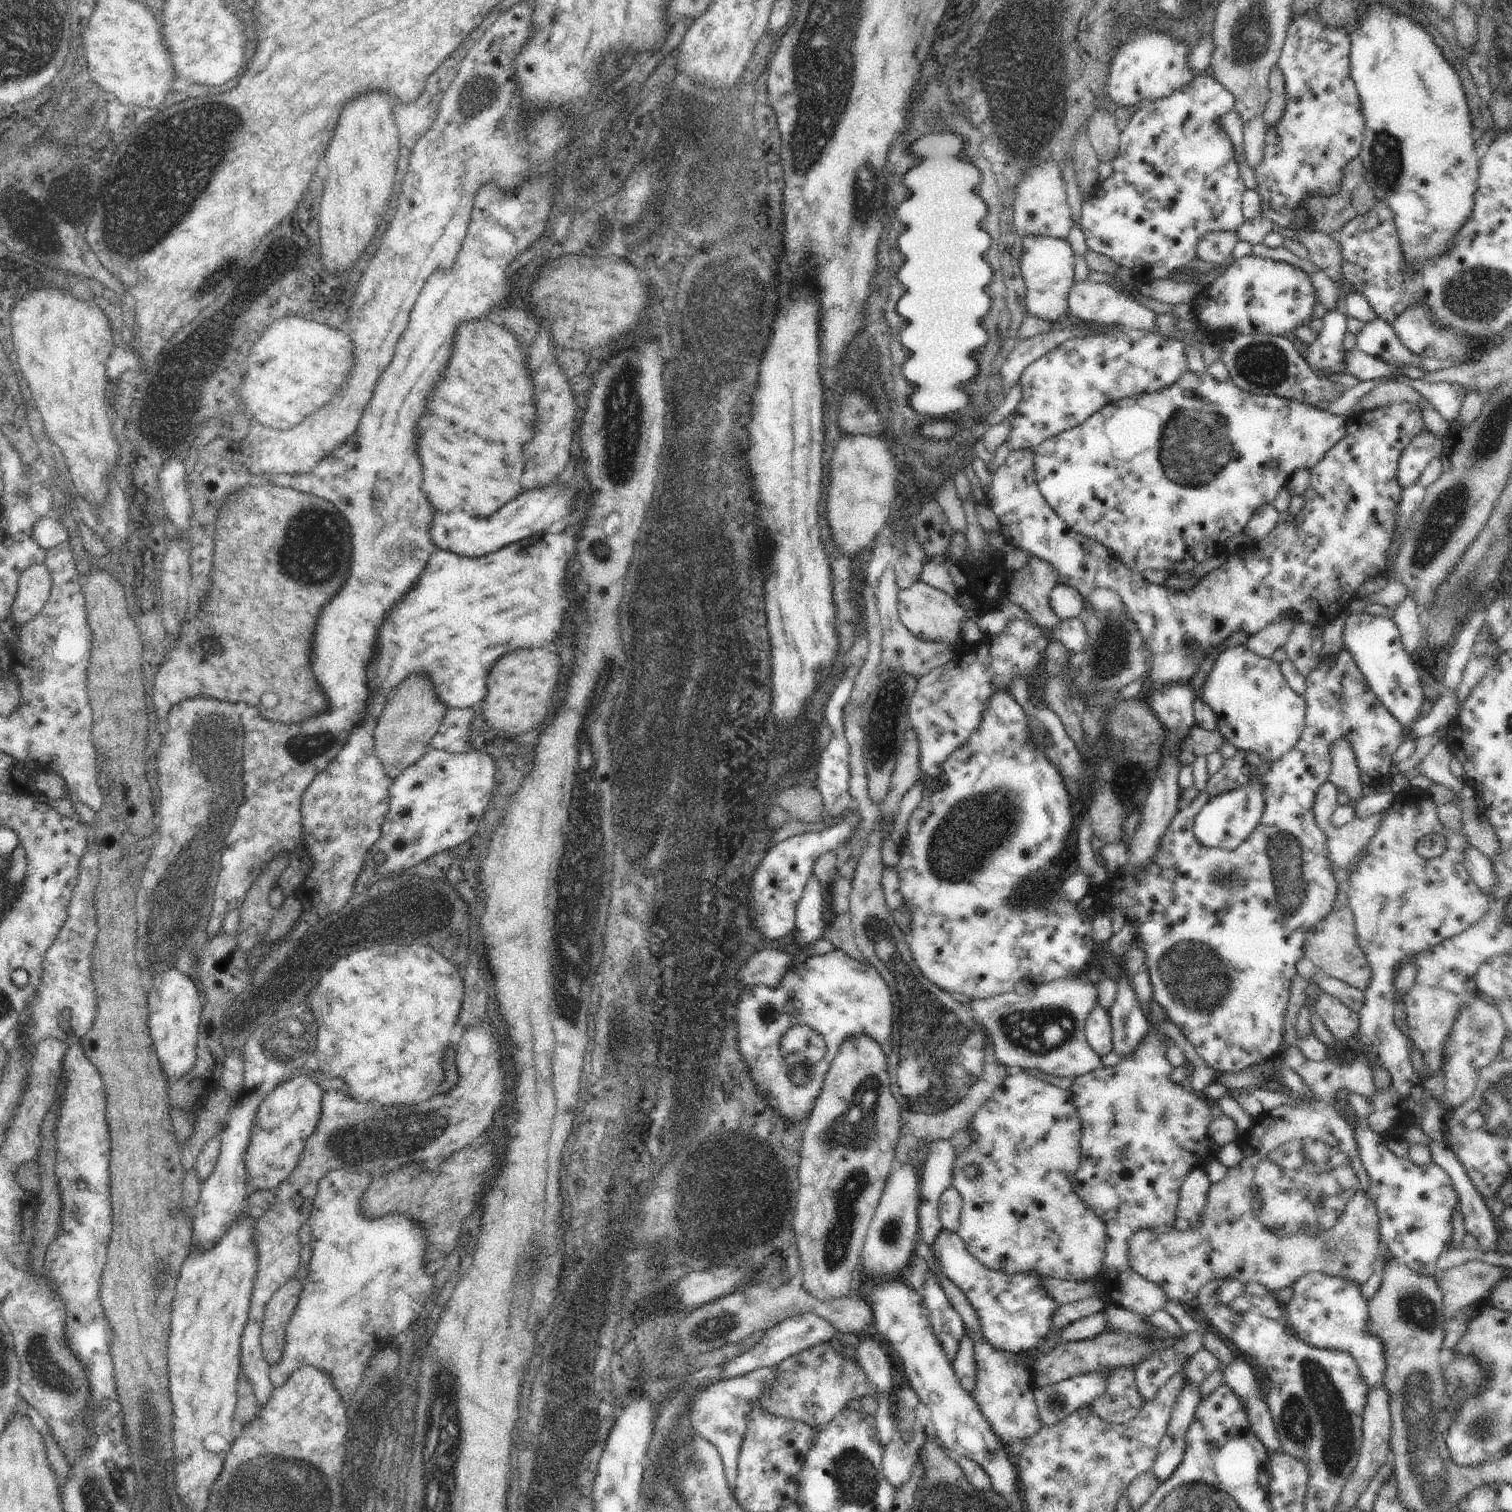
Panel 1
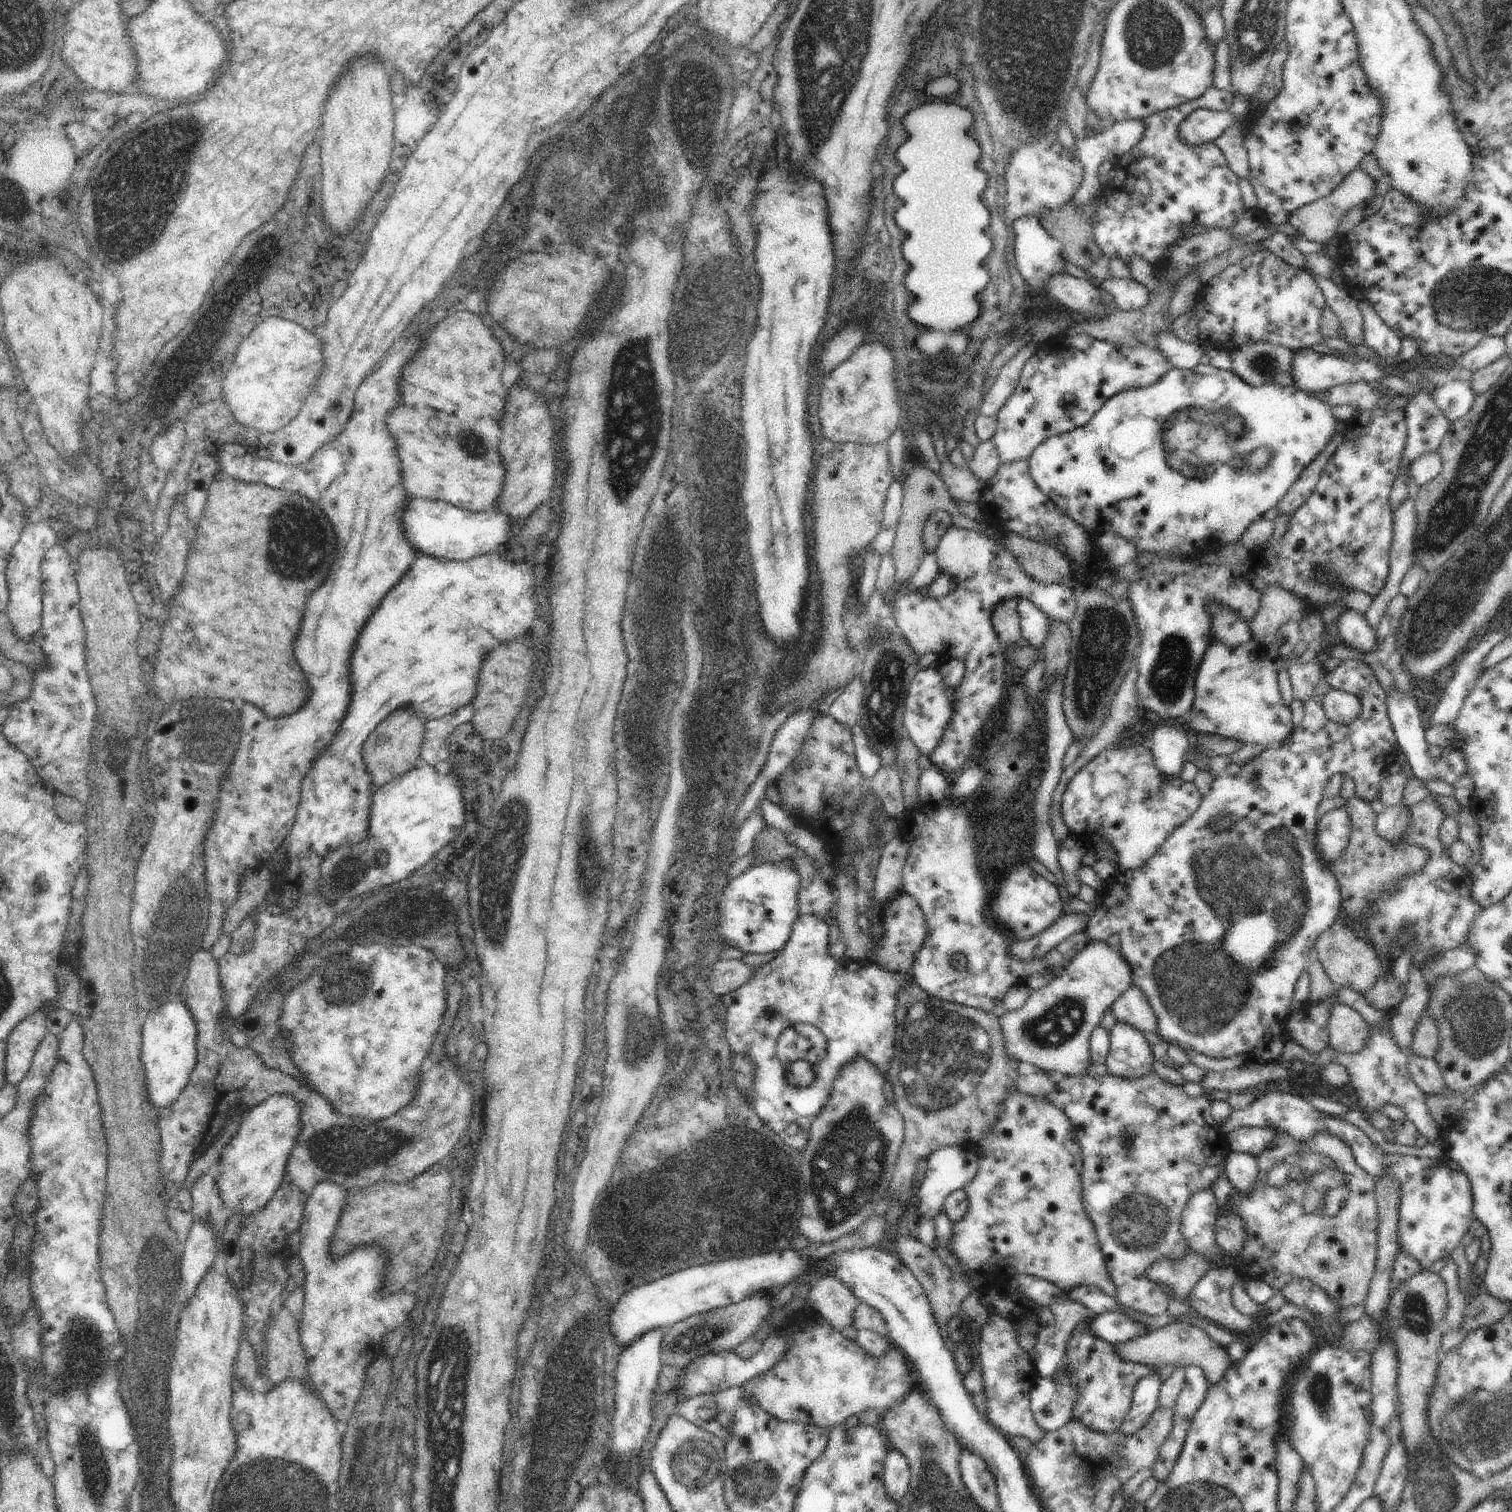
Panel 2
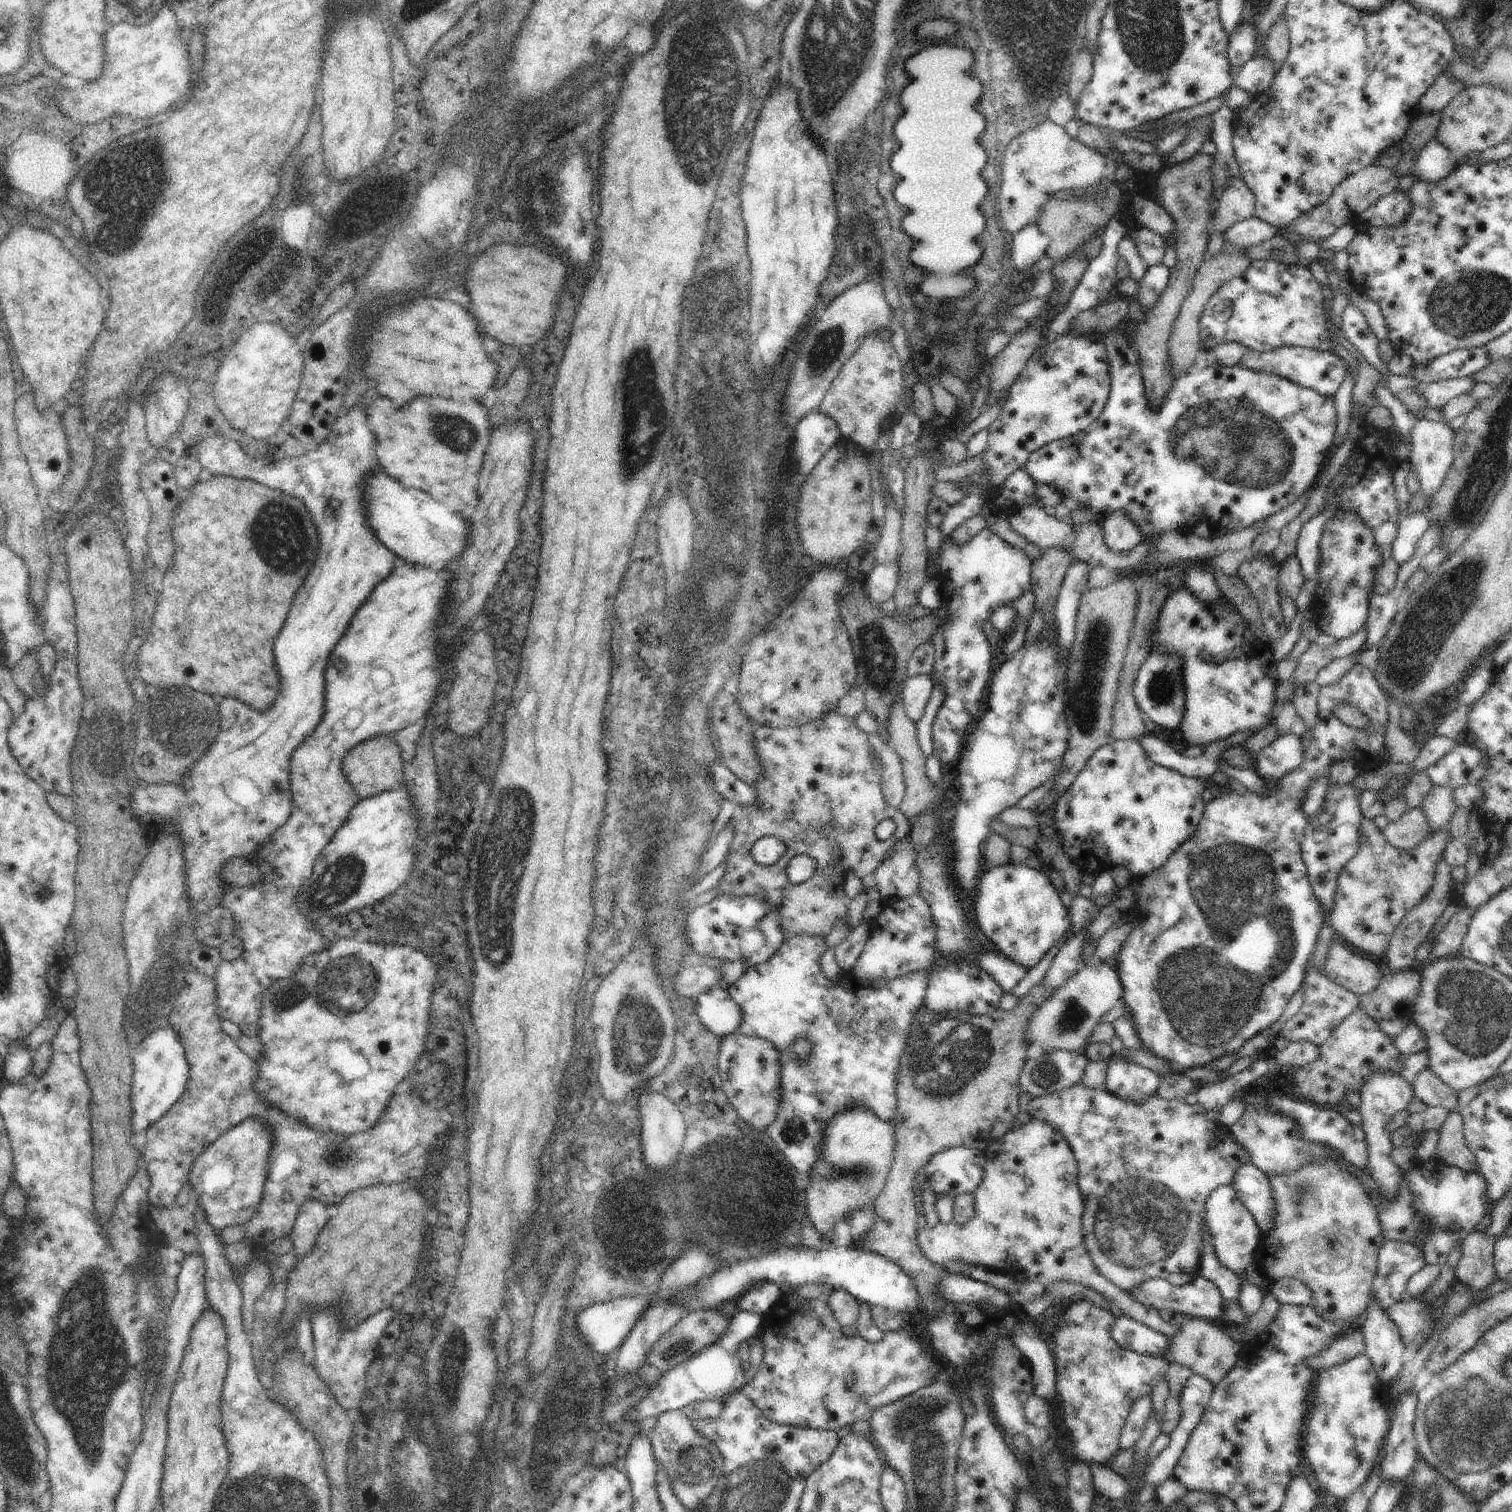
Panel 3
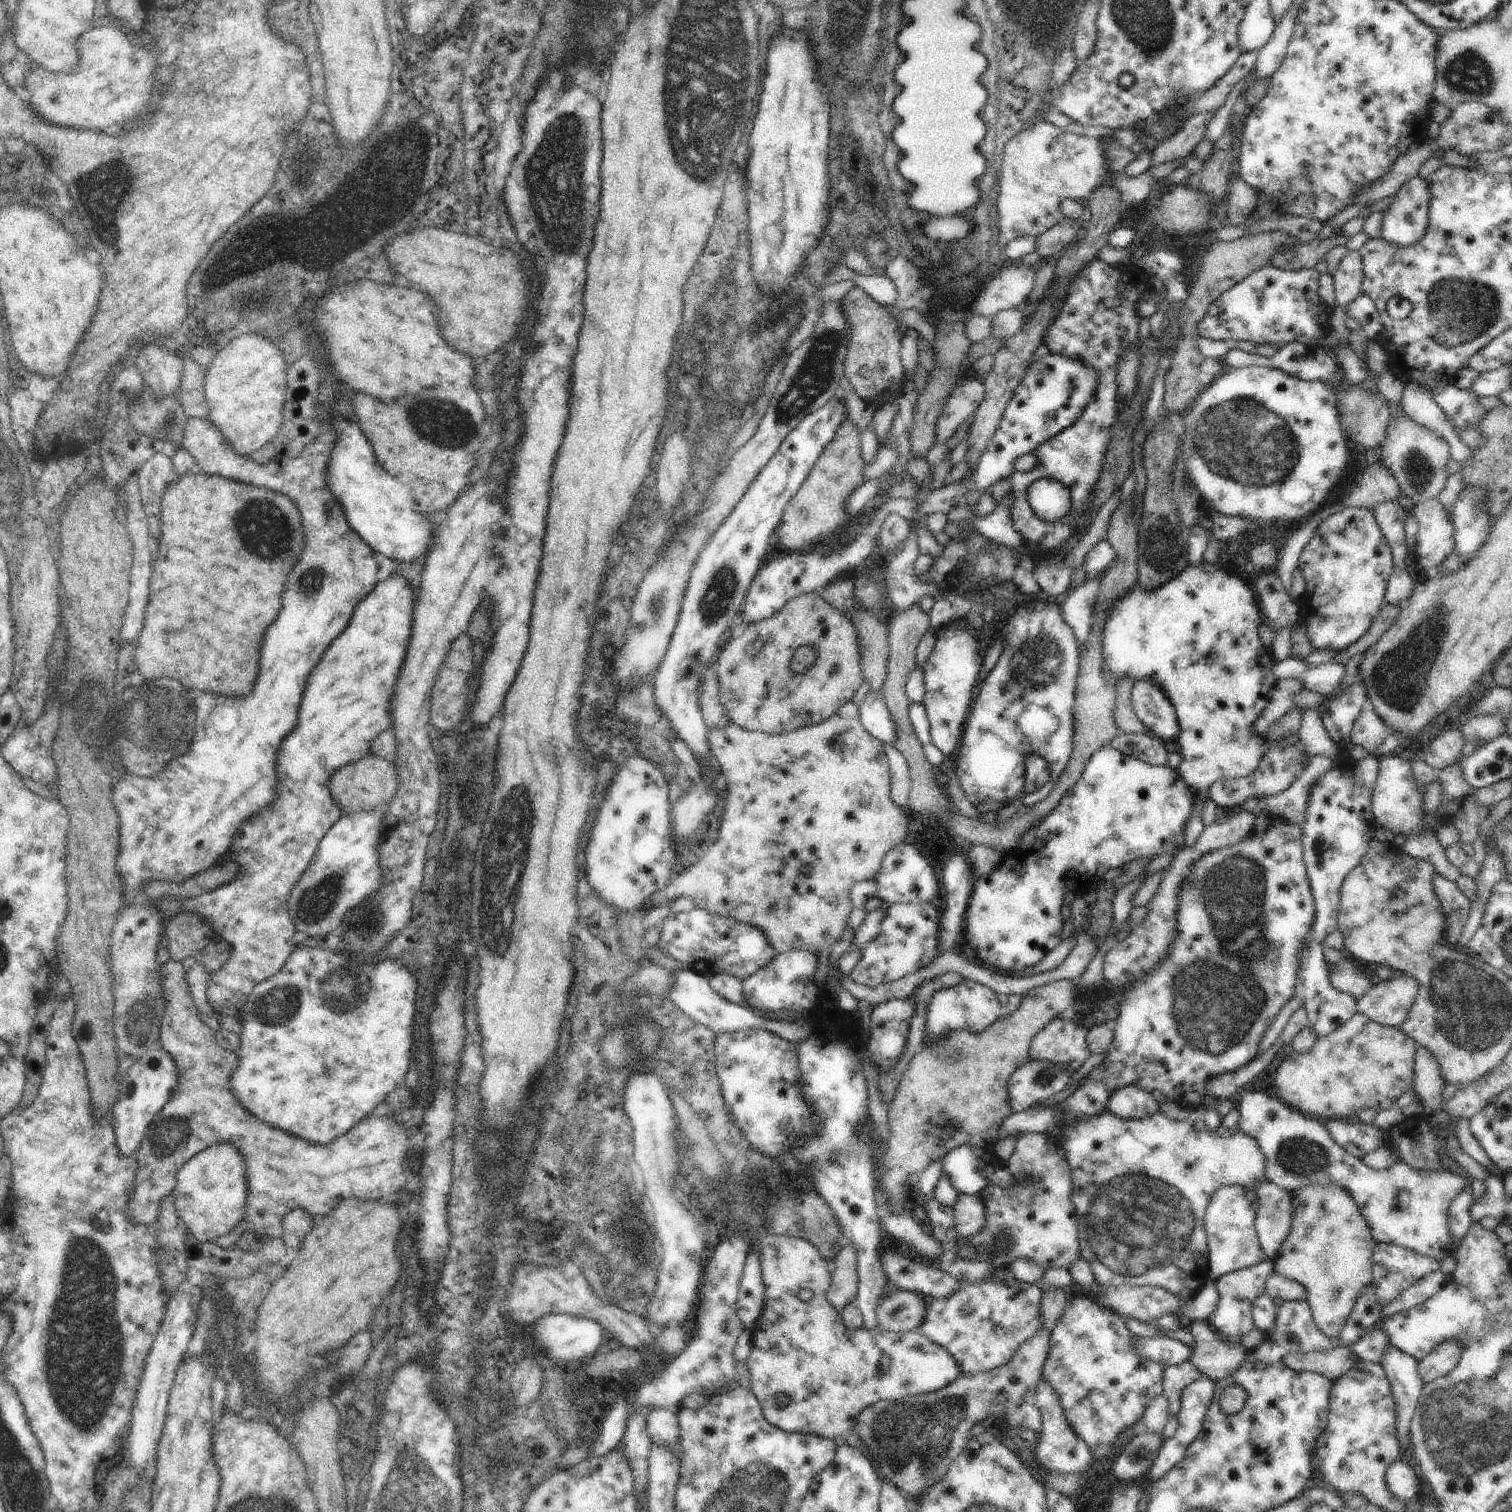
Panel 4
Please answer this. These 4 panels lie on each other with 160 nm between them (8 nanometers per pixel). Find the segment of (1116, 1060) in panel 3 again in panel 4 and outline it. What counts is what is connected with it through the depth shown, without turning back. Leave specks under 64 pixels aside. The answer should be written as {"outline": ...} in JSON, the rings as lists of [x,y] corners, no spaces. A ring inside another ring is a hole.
{"outline":[[[1128,1085],[1110,1097],[1107,1110],[1121,1119],[1142,1119],[1158,1113],[1159,1105],[1151,1093]]]}

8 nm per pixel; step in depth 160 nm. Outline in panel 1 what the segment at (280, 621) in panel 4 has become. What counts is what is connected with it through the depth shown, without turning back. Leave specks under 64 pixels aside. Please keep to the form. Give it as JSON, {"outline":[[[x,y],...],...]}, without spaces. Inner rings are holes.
{"outline":[[[536,178],[532,184],[522,188],[520,196],[504,194],[498,190],[496,182],[484,184],[474,202],[474,212],[471,214],[469,228],[457,258],[450,267],[432,272],[430,279],[422,288],[417,302],[412,310],[409,324],[403,336],[396,344],[395,354],[390,366],[382,372],[376,382],[372,400],[370,400],[360,422],[358,430],[344,444],[340,444],[334,452],[326,456],[314,472],[310,474],[270,476],[266,481],[271,485],[292,488],[302,493],[314,494],[316,497],[336,504],[342,516],[348,520],[352,528],[352,558],[350,558],[350,574],[340,588],[340,592],[322,608],[312,644],[312,670],[314,676],[328,698],[328,710],[304,720],[300,724],[284,724],[262,717],[258,708],[250,705],[241,715],[245,740],[243,741],[244,768],[244,800],[238,808],[234,826],[224,838],[222,846],[221,870],[215,887],[214,906],[208,920],[205,934],[206,942],[212,941],[221,931],[224,918],[228,912],[239,910],[245,896],[252,887],[254,880],[266,868],[274,856],[280,852],[291,852],[300,844],[302,836],[302,794],[306,786],[320,774],[328,764],[342,752],[358,724],[362,724],[366,716],[366,706],[370,704],[370,684],[368,684],[368,666],[373,663],[378,632],[394,608],[398,600],[402,600],[414,584],[422,578],[422,570],[426,568],[430,556],[436,551],[436,546],[430,538],[430,528],[436,510],[432,504],[420,494],[422,482],[422,466],[416,454],[414,428],[420,428],[418,422],[426,414],[428,400],[442,380],[446,368],[450,366],[450,356],[454,348],[454,334],[460,324],[486,318],[490,312],[501,312],[510,306],[519,304],[518,292],[512,292],[517,280],[516,270],[511,269],[512,260],[524,252],[534,238],[540,238],[552,206],[552,178]]]}

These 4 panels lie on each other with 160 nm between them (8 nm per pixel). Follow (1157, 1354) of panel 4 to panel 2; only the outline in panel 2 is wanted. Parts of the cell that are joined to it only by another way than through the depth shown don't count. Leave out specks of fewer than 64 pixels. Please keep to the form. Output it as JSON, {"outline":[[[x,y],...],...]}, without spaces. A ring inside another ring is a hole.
{"outline":[[[1106,1311],[1091,1322],[1091,1331],[1098,1338],[1118,1345],[1147,1334],[1148,1329],[1136,1321],[1116,1311]]]}

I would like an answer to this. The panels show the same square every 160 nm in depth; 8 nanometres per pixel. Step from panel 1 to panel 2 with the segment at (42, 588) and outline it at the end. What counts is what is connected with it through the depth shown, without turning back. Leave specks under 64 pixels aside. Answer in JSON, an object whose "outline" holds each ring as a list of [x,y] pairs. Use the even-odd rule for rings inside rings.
{"outline":[[[47,519],[38,523],[30,521],[24,526],[21,537],[12,547],[9,563],[5,568],[5,577],[9,590],[9,601],[5,611],[8,613],[15,635],[28,645],[34,644],[34,640],[32,640],[33,635],[41,627],[43,607],[42,557],[47,549],[54,546],[62,537],[62,534],[56,533],[49,526]]]}

